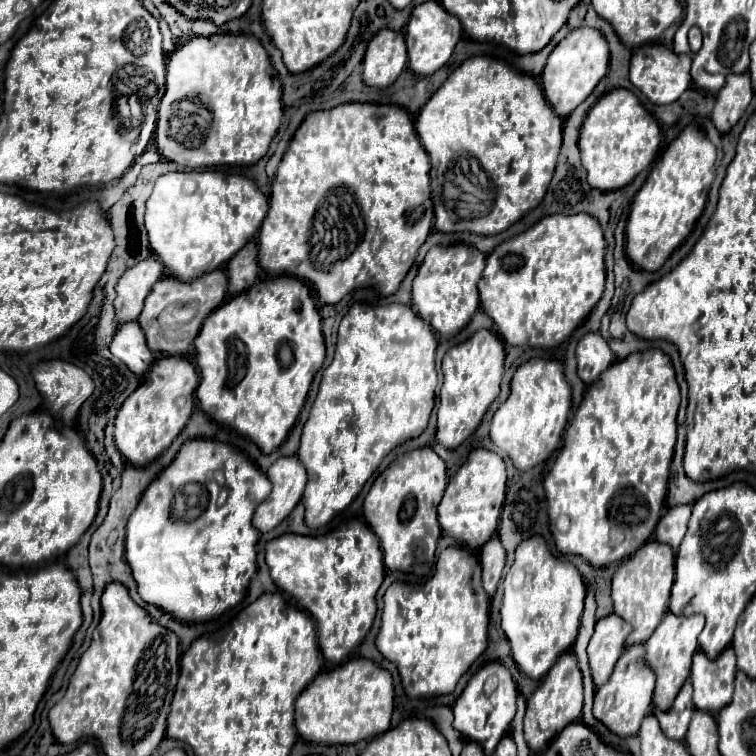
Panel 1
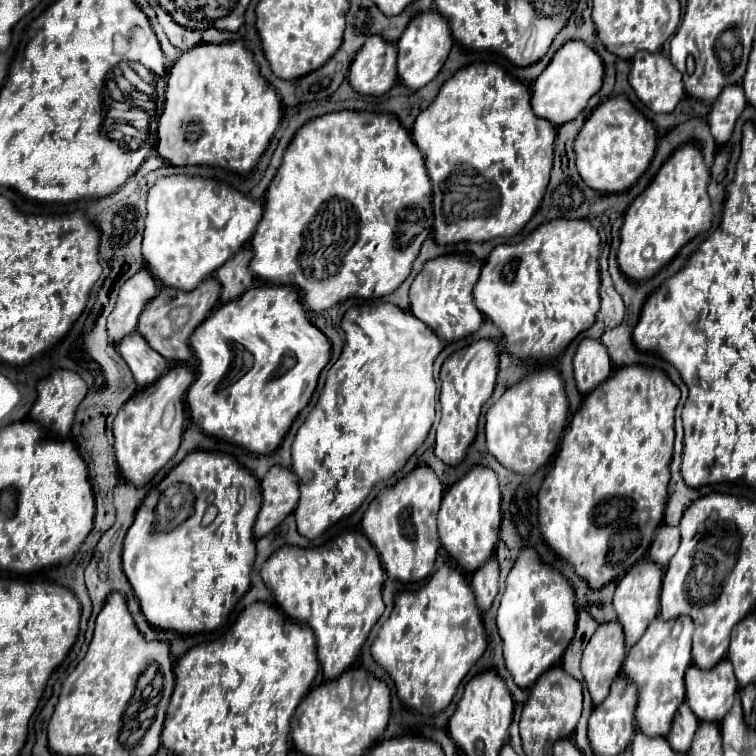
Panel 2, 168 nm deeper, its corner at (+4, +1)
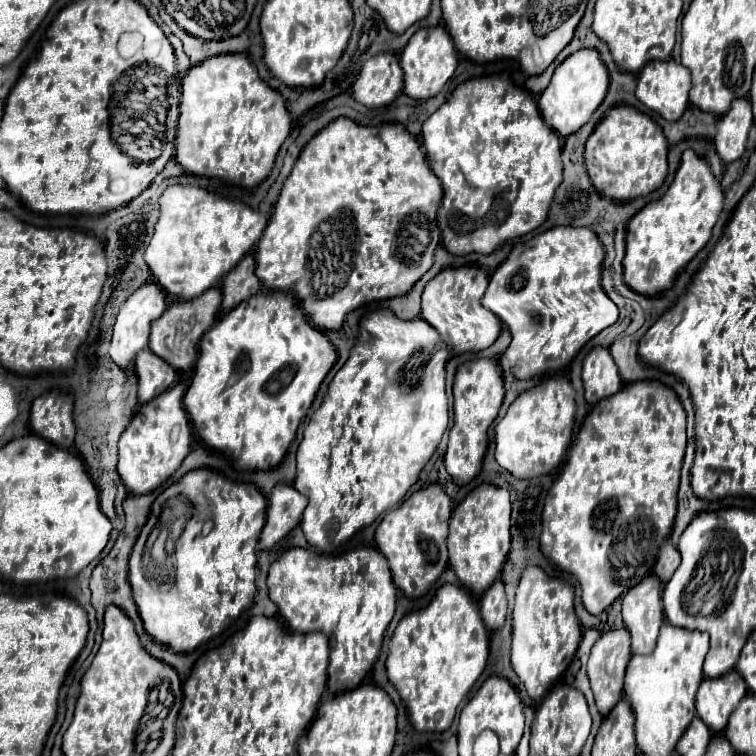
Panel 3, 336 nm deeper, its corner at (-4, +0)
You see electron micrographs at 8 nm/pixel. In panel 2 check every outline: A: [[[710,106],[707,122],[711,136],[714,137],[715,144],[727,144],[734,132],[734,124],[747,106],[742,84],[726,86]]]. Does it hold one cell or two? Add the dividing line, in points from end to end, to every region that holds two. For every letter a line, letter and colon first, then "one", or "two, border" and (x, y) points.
A: one

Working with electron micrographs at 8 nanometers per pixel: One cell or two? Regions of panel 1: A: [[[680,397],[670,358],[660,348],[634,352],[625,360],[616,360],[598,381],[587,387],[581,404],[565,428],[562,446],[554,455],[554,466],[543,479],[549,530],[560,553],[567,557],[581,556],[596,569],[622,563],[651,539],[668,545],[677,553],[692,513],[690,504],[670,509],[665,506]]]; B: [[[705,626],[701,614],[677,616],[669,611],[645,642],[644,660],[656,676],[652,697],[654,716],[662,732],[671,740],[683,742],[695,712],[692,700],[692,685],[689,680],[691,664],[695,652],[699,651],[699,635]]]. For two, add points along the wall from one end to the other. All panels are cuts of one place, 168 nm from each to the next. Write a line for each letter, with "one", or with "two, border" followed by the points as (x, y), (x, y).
A: two, border (666, 509), (657, 521), (652, 535), (653, 538)
B: two, border (688, 678), (667, 710), (653, 709)

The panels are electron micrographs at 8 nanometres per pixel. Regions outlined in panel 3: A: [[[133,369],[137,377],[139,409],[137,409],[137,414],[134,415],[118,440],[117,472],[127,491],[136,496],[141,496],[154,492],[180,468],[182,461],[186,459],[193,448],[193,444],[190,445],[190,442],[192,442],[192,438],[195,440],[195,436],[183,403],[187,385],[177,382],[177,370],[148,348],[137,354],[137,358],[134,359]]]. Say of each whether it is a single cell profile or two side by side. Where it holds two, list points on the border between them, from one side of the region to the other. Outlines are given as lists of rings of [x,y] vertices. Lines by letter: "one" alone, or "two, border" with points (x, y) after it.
A: two, border (176, 382), (155, 397), (139, 405)

